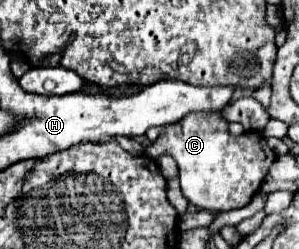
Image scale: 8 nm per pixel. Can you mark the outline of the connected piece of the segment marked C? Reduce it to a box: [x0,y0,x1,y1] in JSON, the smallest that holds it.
[144,112,276,212]

